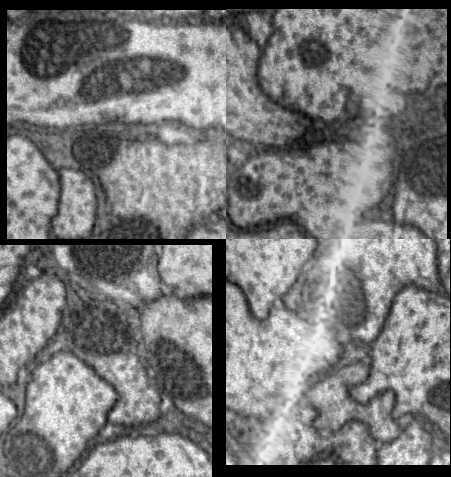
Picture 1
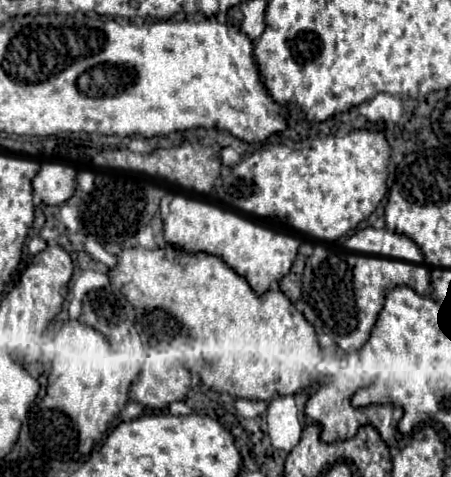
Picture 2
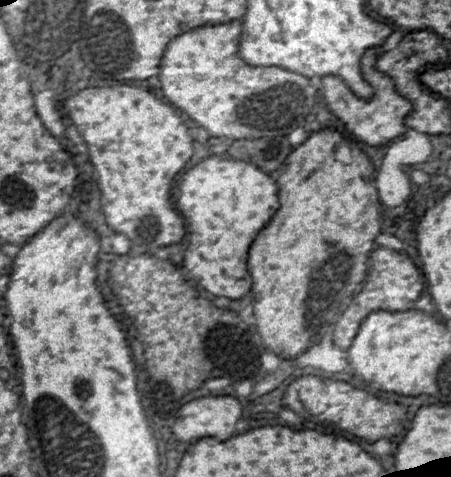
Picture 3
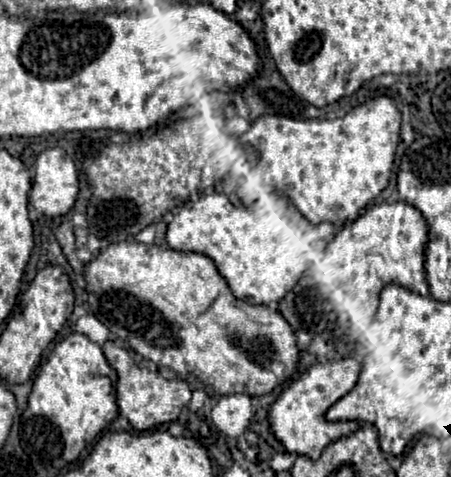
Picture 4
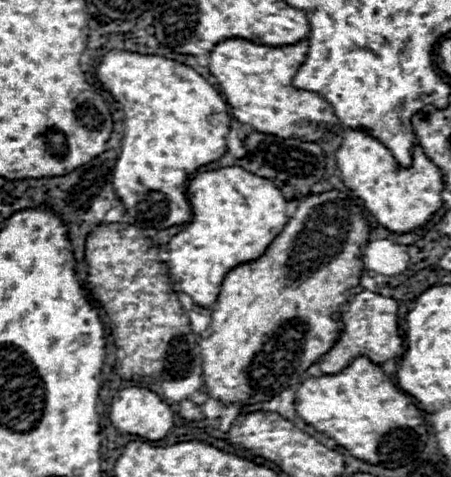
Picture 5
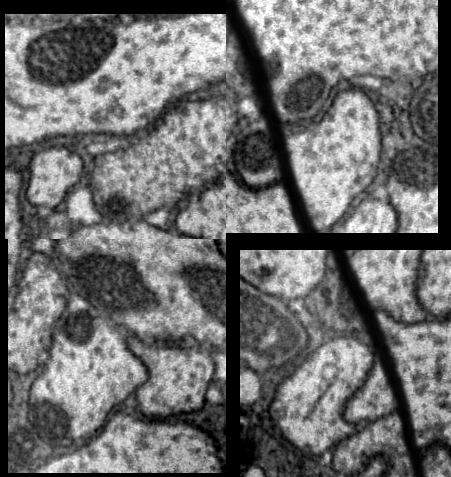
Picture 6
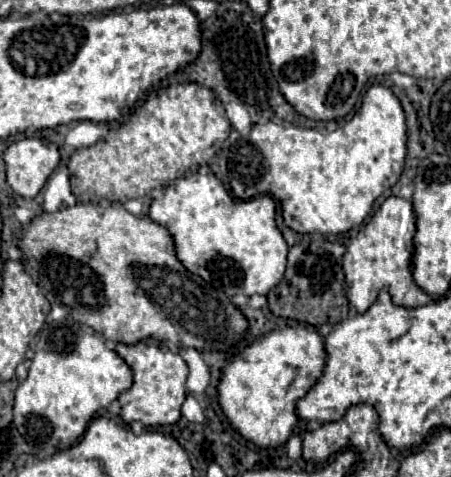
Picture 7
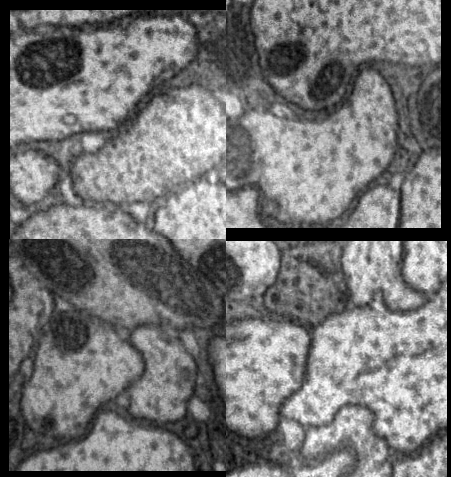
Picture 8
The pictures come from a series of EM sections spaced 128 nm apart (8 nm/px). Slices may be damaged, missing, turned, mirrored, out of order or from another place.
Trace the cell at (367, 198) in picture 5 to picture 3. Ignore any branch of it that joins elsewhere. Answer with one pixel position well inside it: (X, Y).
(377, 120)

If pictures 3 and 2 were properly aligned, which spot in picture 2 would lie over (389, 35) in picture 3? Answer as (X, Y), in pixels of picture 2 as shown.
(398, 436)

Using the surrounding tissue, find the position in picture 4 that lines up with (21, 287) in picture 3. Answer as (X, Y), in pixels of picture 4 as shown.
(220, 22)

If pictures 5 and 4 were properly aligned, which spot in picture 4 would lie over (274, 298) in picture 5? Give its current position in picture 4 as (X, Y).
(176, 299)

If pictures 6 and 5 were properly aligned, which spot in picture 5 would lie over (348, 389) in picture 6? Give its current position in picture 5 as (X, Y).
(381, 166)

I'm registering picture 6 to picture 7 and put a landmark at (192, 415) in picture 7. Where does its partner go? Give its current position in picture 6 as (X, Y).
(215, 404)

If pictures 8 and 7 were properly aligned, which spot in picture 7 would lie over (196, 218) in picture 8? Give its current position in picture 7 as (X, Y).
(187, 208)

